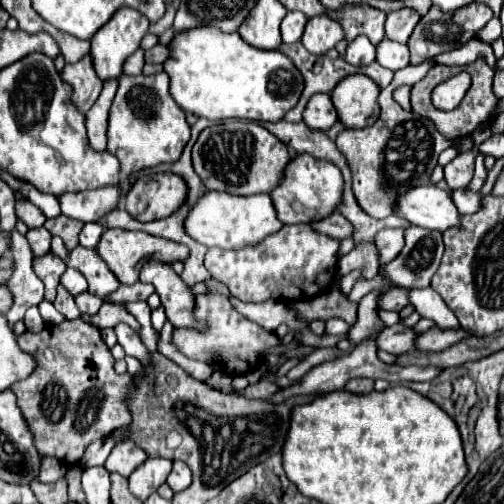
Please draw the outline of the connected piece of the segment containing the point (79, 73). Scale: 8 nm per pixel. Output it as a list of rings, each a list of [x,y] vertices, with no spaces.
[[[90,55],[74,65],[66,65],[62,71],[62,79],[72,87],[72,103],[76,103],[76,109],[80,113],[88,113],[102,91],[102,83],[92,67]]]

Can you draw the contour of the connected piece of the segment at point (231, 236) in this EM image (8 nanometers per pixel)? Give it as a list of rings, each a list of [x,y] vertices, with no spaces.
[[[208,191],[196,201],[196,205],[188,211],[188,217],[184,221],[184,231],[194,241],[206,247],[220,247],[220,249],[240,249],[244,245],[260,243],[278,229],[282,229],[282,223],[276,217],[270,195],[238,197],[222,191]]]

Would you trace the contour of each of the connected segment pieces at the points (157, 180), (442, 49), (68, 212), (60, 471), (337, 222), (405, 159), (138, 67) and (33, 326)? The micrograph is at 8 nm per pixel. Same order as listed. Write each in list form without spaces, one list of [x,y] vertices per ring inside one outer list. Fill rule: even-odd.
[[[174,173],[140,177],[126,195],[126,211],[138,221],[156,221],[174,213],[186,199],[186,183]]]
[[[470,3],[468,7],[464,9],[458,9],[458,11],[450,11],[450,13],[444,13],[440,11],[438,7],[432,7],[422,19],[420,23],[416,25],[410,41],[408,41],[408,47],[410,47],[410,63],[412,65],[418,65],[422,63],[424,59],[428,57],[434,57],[438,53],[446,53],[446,51],[452,51],[452,49],[458,49],[462,45],[466,45],[470,39],[474,39],[478,35],[480,29],[484,29],[484,25],[492,19],[492,9],[484,3]]]
[[[108,185],[96,191],[80,191],[80,193],[64,193],[58,195],[62,215],[78,219],[82,223],[98,221],[108,211],[118,205],[122,191],[118,185]]]
[[[42,457],[42,465],[38,471],[38,481],[42,483],[54,483],[56,479],[60,479],[64,475],[64,465],[58,459],[52,457]]]
[[[332,213],[328,219],[320,221],[320,223],[310,223],[316,231],[330,235],[334,239],[344,239],[348,235],[352,235],[352,225],[340,215],[340,213]]]
[[[392,85],[382,89],[378,103],[382,107],[380,119],[372,127],[364,129],[344,129],[336,137],[338,151],[346,157],[348,167],[352,171],[352,191],[358,201],[358,205],[374,219],[384,219],[394,215],[396,211],[396,199],[420,185],[430,183],[432,169],[438,163],[438,155],[454,147],[454,139],[444,139],[434,127],[430,119],[418,117],[414,113],[404,111],[394,99],[392,99]]]
[[[138,49],[132,57],[126,59],[124,73],[126,75],[140,75],[142,73],[142,65],[144,65],[144,49]]]
[[[30,307],[24,315],[24,325],[26,325],[26,331],[32,331],[32,333],[38,333],[44,329],[44,321],[38,313],[38,307]]]

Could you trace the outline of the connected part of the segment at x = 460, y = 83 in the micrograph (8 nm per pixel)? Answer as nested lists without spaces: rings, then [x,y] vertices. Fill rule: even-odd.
[[[460,73],[460,75],[444,81],[442,85],[438,85],[438,89],[434,93],[434,105],[442,111],[456,109],[456,105],[466,95],[468,87],[470,87],[470,75],[468,73]]]

